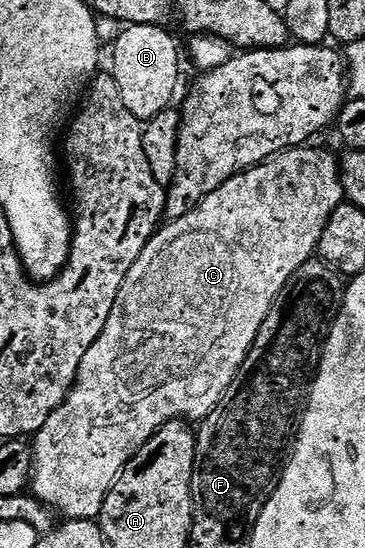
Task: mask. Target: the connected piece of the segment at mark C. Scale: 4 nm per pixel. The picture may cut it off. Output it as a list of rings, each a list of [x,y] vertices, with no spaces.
[[[317,145],[291,147],[288,151],[281,151],[278,155],[271,156],[269,159],[265,160],[264,163],[260,163],[258,167],[251,167],[248,171],[241,171],[238,175],[231,176],[227,182],[223,185],[219,185],[219,189],[215,189],[215,193],[203,197],[203,201],[199,201],[199,205],[195,209],[191,209],[191,213],[187,213],[178,219],[170,219],[164,225],[157,228],[156,233],[151,237],[151,241],[147,241],[143,253],[139,253],[139,261],[135,261],[135,265],[131,265],[131,273],[127,273],[127,277],[123,281],[123,289],[119,289],[119,297],[115,297],[115,305],[111,309],[111,317],[107,317],[107,325],[103,325],[103,333],[99,333],[95,345],[91,345],[91,349],[87,349],[87,353],[83,353],[83,361],[79,365],[77,380],[73,382],[73,387],[69,390],[68,397],[55,413],[51,413],[51,417],[47,419],[47,425],[43,425],[43,429],[39,429],[35,432],[35,438],[31,443],[33,448],[33,478],[31,480],[31,491],[38,501],[44,503],[46,507],[52,509],[54,512],[60,513],[60,511],[62,511],[62,513],[65,514],[65,517],[68,517],[69,519],[96,520],[98,516],[100,516],[103,505],[107,501],[107,493],[111,493],[115,481],[121,476],[125,466],[137,456],[139,449],[143,445],[147,445],[147,441],[151,441],[151,437],[159,428],[163,425],[167,425],[173,419],[186,419],[189,421],[206,419],[206,417],[208,417],[208,415],[215,409],[215,405],[219,405],[219,401],[227,393],[229,386],[237,380],[237,372],[241,370],[243,361],[249,356],[249,350],[253,348],[253,342],[259,333],[259,329],[263,325],[263,321],[267,321],[267,317],[273,312],[273,309],[277,306],[283,292],[290,286],[290,284],[292,284],[297,272],[301,270],[301,267],[314,258],[319,241],[323,237],[323,229],[327,229],[327,221],[331,221],[331,213],[335,213],[335,209],[339,204],[346,202],[345,187],[341,183],[341,164],[338,156],[333,156],[329,151],[320,151],[319,148],[313,146]]]

